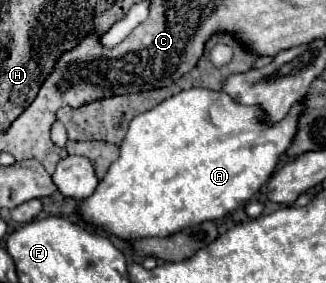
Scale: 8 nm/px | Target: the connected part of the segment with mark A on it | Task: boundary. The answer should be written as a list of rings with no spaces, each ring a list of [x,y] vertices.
[[[207,88],[181,90],[131,120],[121,142],[119,160],[111,164],[97,190],[83,200],[79,212],[89,224],[99,226],[125,242],[147,236],[171,236],[183,228],[193,228],[207,220],[219,220],[239,204],[249,202],[249,198],[269,180],[279,158],[297,134],[297,116],[301,116],[301,108],[305,108],[305,98],[293,104],[283,120],[267,124],[265,112],[259,104],[245,106],[225,92],[213,92]]]

